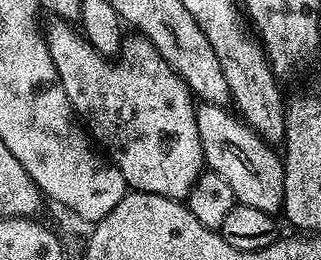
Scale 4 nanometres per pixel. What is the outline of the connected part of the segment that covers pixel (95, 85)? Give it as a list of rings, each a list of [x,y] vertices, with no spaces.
[[[48,18],[45,34],[72,111],[125,177],[128,188],[186,200],[205,164],[197,133],[197,99],[178,72],[139,33],[128,34],[114,58],[97,53],[68,20]]]

